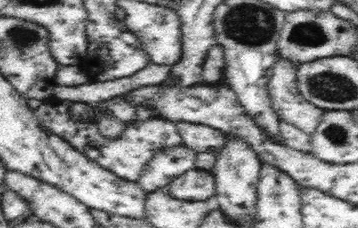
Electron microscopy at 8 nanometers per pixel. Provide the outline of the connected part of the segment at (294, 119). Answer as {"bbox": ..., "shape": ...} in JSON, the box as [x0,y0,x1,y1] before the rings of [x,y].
{"bbox":[268,56,325,135],"shape":[[[276,56],[272,76],[268,81],[271,105],[280,120],[311,135],[325,111],[308,102],[296,87],[296,64],[282,56]]]}

